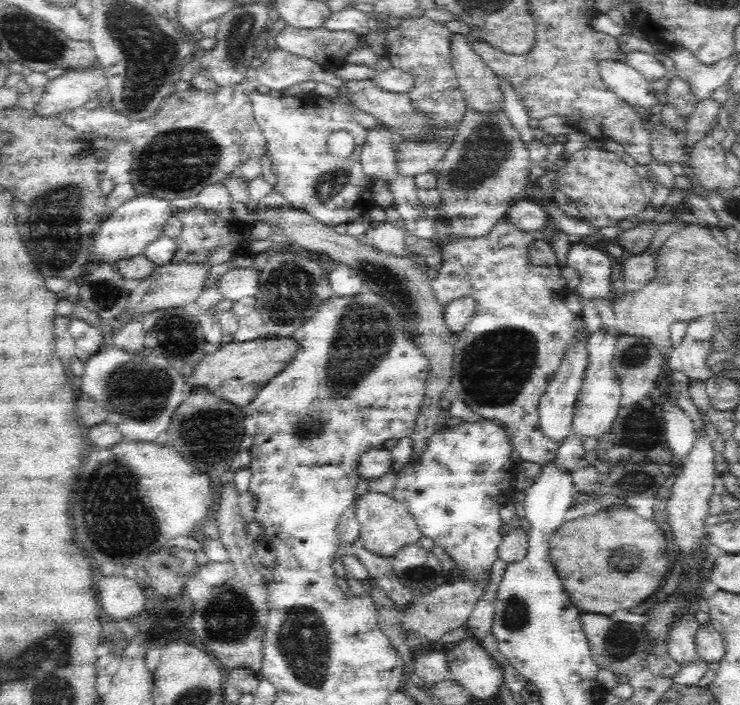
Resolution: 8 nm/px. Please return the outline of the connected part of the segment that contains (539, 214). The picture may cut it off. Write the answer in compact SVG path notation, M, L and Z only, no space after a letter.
M521 197L514 202L507 212L504 220L521 228L525 232L548 231L550 227L550 216L538 203Z

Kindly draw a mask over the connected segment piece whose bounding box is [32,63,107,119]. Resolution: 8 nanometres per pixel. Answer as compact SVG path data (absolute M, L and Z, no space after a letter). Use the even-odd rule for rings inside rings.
M99 63L86 69L71 69L45 85L44 94L32 110L42 118L59 119L67 111L84 107L93 94L104 94L106 86L106 75Z

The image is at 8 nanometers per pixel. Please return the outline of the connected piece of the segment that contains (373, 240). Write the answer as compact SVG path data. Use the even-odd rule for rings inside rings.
M384 221L375 229L370 226L362 238L375 250L392 256L406 257L409 254L406 247L406 236L407 231L404 226Z

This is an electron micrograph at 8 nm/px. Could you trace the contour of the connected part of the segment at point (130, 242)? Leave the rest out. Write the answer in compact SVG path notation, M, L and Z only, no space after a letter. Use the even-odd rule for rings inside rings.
M137 195L109 212L109 217L101 224L96 234L93 236L91 246L91 259L95 261L93 256L101 256L102 262L116 263L122 259L129 259L131 256L143 254L143 250L163 235L166 222L176 217L178 210L172 206L169 200L162 197L154 197L148 195Z

